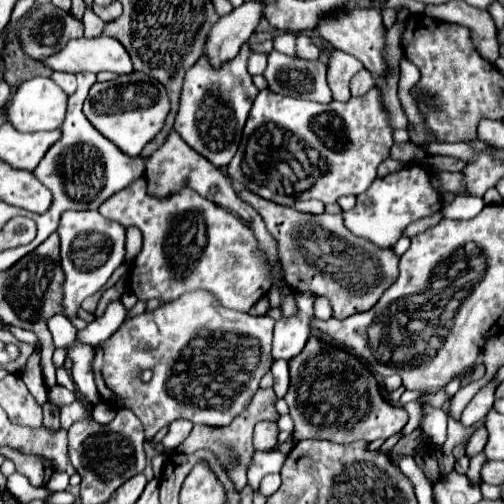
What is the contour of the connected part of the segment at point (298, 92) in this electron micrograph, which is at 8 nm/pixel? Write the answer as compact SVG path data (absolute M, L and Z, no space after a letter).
M272 50L264 78L268 80L270 90L276 94L328 104L332 102L332 90L326 80L326 70L328 68L322 60L312 62Z

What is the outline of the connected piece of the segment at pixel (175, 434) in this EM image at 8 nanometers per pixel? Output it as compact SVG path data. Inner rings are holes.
M176 420L168 426L168 432L166 432L166 436L162 438L160 444L164 448L176 448L180 442L184 442L184 438L190 434L190 430L192 430L192 422Z

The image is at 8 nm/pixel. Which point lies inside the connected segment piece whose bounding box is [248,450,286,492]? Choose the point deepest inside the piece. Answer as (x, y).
(263, 463)

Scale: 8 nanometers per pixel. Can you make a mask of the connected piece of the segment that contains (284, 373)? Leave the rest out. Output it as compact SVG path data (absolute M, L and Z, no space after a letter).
M278 360L272 364L272 374L274 374L274 392L278 398L284 398L288 390L288 362Z

